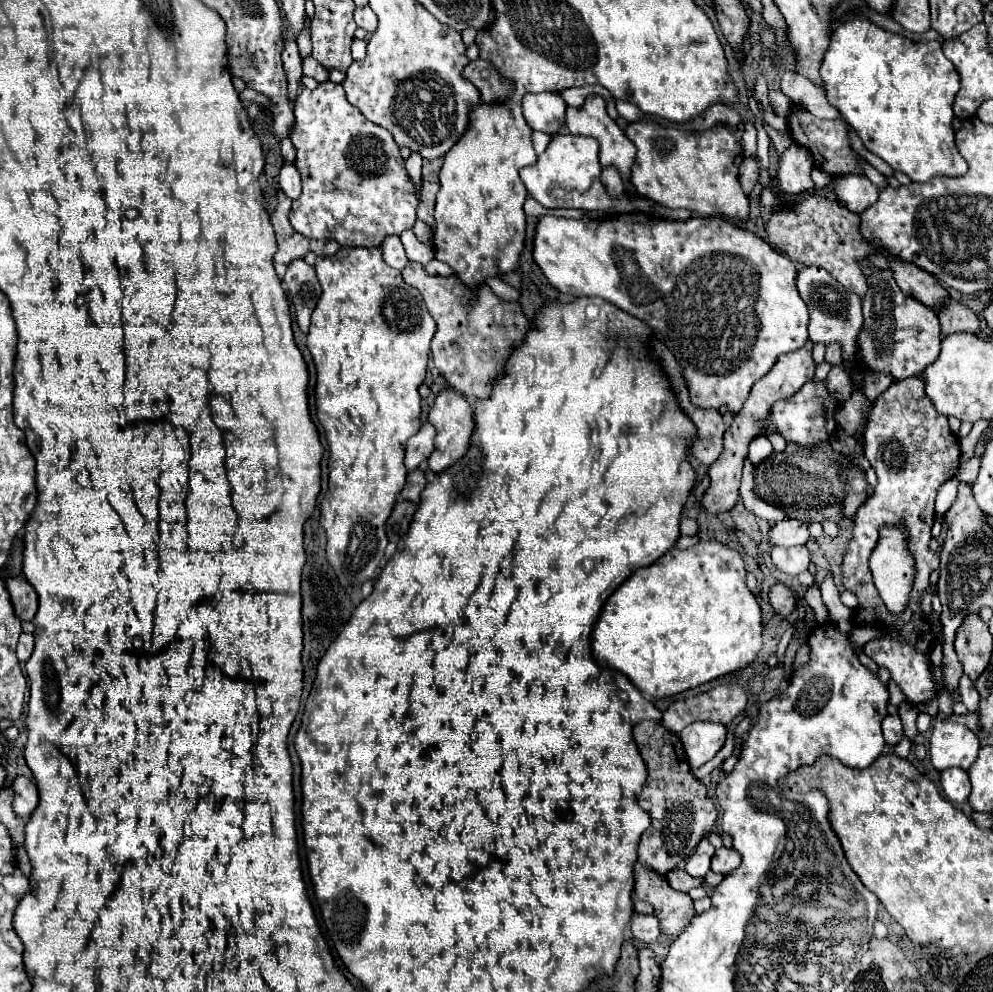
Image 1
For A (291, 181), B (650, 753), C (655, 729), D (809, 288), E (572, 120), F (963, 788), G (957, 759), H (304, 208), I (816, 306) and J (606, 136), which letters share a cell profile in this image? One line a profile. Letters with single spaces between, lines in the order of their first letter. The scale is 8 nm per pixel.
A
B C
D I
E J
F
G
H

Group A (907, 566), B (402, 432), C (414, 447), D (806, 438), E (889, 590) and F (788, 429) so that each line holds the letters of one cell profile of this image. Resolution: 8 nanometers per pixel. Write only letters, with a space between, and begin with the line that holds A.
A E
B
C
D F

